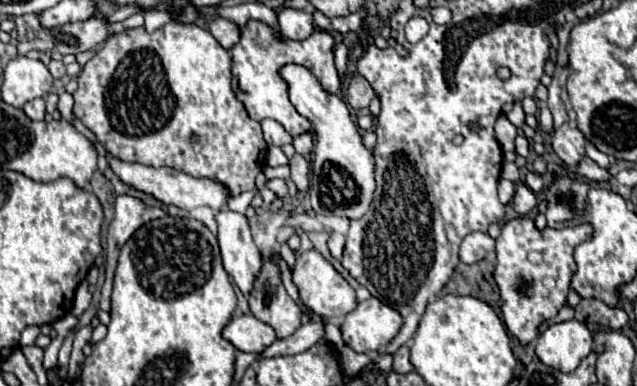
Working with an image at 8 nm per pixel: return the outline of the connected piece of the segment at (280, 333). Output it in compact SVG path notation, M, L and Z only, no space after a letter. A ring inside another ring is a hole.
M277 255L261 257L261 273L255 277L253 291L249 295L251 313L269 323L277 337L289 337L301 325L301 309L287 295L281 283L281 269L277 265Z

